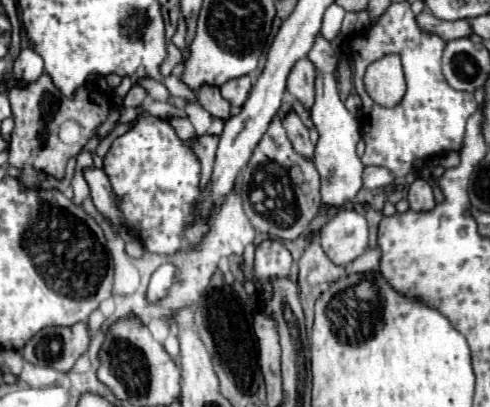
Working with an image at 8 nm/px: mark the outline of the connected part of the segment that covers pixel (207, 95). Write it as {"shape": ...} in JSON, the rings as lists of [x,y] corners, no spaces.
{"shape":[[[201,85],[201,89],[197,91],[197,99],[199,103],[213,115],[213,117],[221,117],[221,119],[229,119],[229,101],[225,101],[219,93],[217,87],[213,85]]]}

